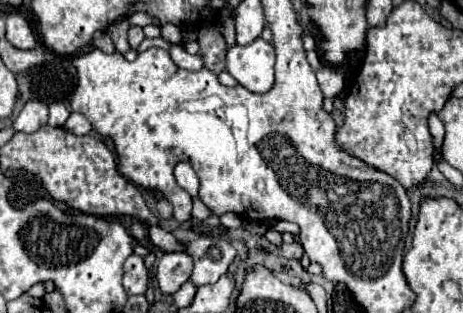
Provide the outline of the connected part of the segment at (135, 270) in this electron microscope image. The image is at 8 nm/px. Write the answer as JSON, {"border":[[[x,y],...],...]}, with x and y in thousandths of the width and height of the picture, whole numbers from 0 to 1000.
{"border":[[[298,815],[276,821],[268,840],[268,923],[276,942],[315,942],[320,930],[320,866]]]}

